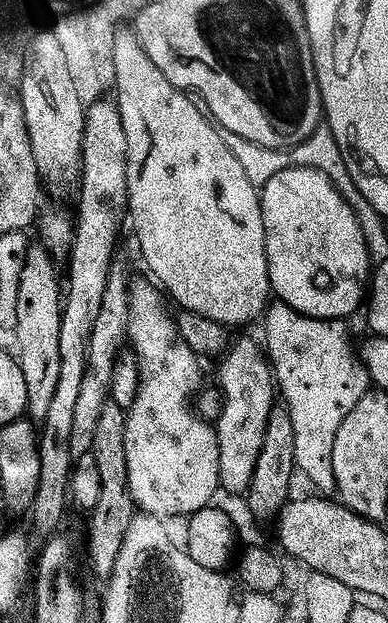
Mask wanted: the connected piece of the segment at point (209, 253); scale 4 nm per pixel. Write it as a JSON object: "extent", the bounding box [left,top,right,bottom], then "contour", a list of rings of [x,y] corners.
{"extent":[112,29,272,328],"contour":[[[116,29],[114,43],[112,44],[112,59],[115,64],[112,94],[118,103],[120,124],[124,124],[124,140],[126,141],[128,222],[134,225],[134,238],[138,241],[138,250],[142,253],[147,268],[151,270],[149,273],[153,275],[157,285],[167,295],[170,293],[182,305],[183,311],[199,314],[208,320],[216,320],[221,326],[227,328],[242,326],[245,322],[252,321],[253,318],[261,319],[271,301],[272,291],[268,260],[266,259],[266,245],[264,244],[264,220],[262,219],[262,199],[259,187],[254,186],[252,180],[248,180],[240,160],[236,160],[236,156],[232,156],[232,151],[228,149],[228,144],[224,144],[224,140],[220,140],[218,126],[207,117],[203,107],[187,91],[179,90],[178,87],[174,86],[172,80],[168,80],[168,76],[164,76],[164,72],[160,72],[160,68],[156,68],[156,64],[152,64],[152,60],[148,60],[148,52],[144,52],[144,48],[137,36],[134,35],[133,29]]]}

